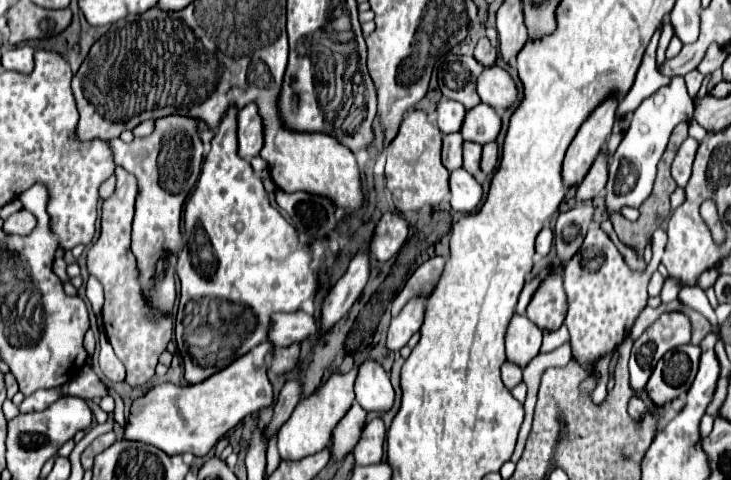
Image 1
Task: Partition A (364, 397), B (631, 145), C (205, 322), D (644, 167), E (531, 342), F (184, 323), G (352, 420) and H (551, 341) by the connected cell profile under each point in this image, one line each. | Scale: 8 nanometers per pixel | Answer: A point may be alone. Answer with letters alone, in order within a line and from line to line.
A
B D
C F
E
G
H

